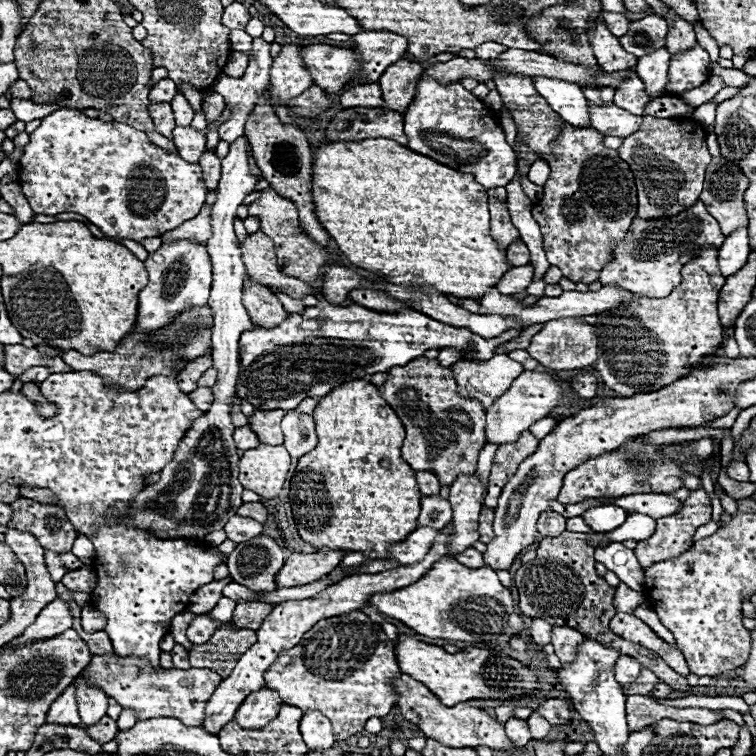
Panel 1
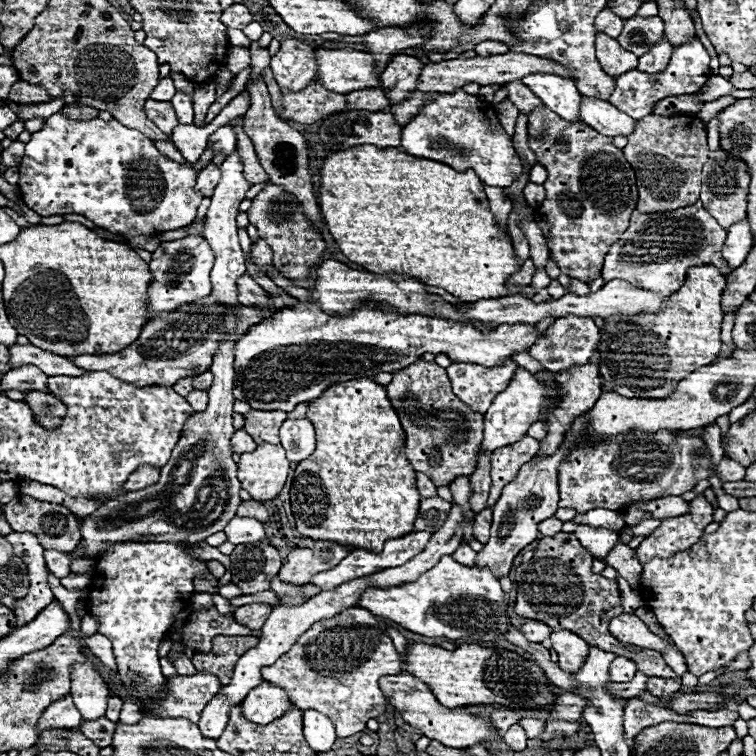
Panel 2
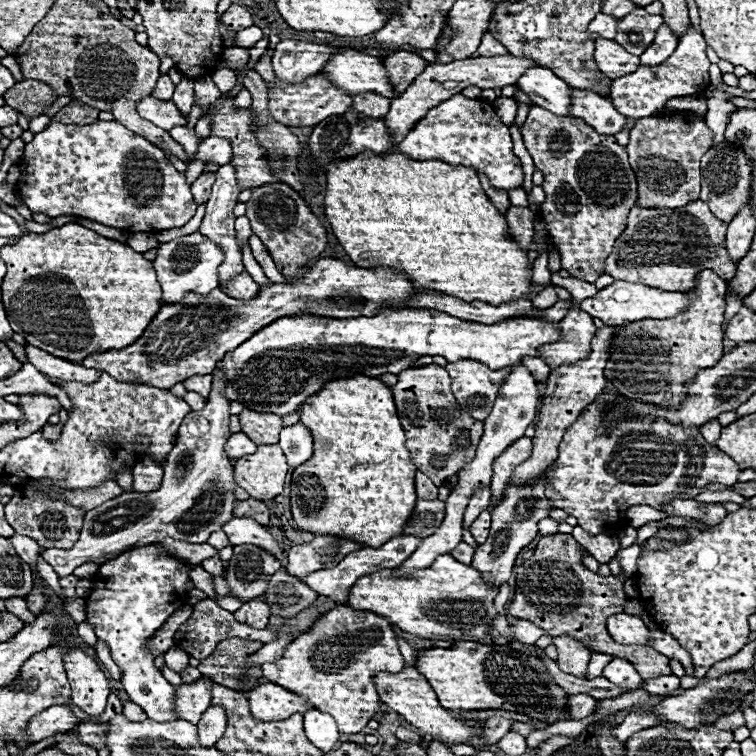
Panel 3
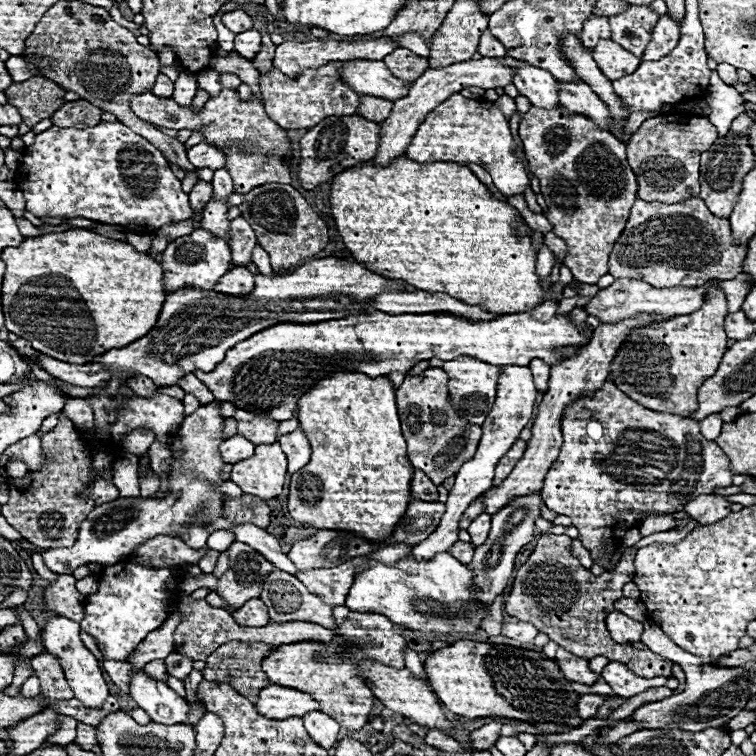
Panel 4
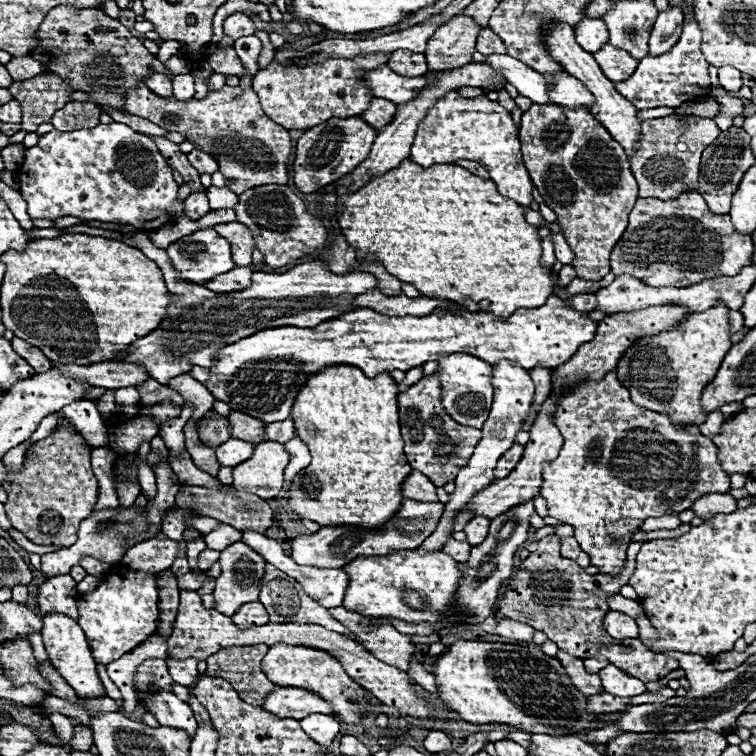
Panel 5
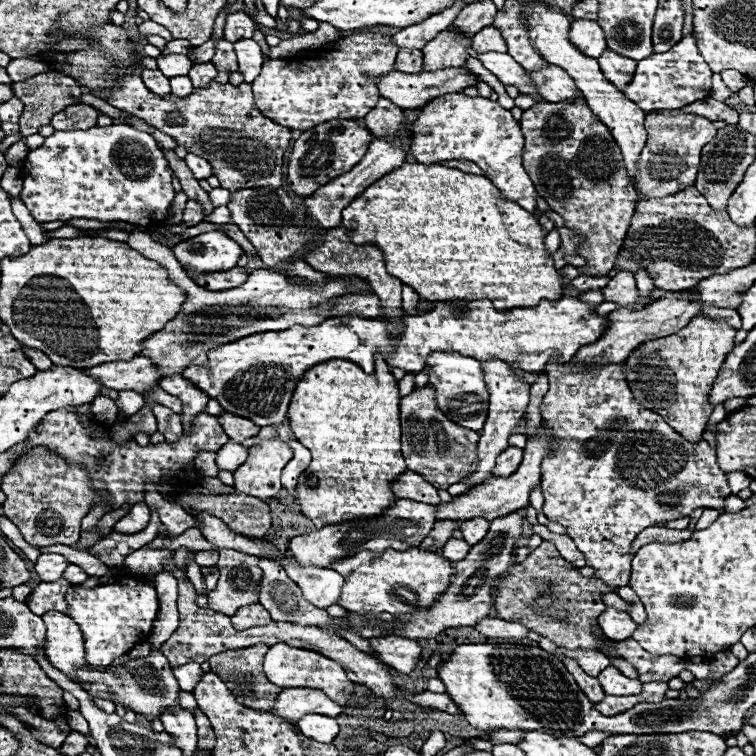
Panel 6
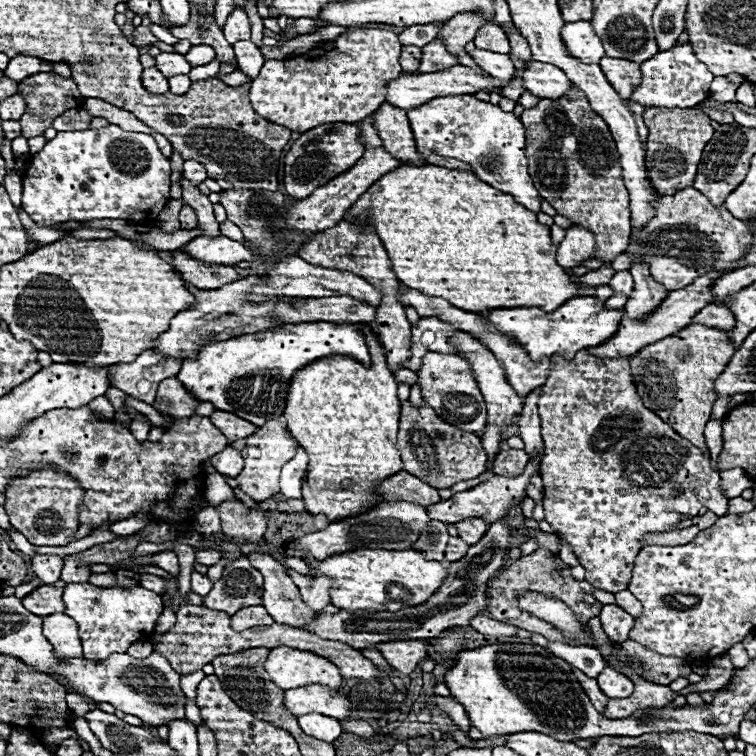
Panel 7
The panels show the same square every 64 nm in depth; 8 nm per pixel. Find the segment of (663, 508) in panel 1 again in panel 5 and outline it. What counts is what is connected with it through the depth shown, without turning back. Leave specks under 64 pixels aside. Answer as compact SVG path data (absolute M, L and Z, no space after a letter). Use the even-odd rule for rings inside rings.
M714 494L714 496L704 496L702 500L694 502L692 510L696 516L708 516L708 514L730 514L736 510L738 500L730 494Z

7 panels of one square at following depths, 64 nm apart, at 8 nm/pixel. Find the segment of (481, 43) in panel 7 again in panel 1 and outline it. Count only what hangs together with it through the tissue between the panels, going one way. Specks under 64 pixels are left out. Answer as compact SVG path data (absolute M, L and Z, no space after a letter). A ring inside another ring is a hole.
M484 42L484 44L476 46L474 50L480 60L494 60L494 56L498 56L498 52L506 52L506 46L498 44L498 42Z

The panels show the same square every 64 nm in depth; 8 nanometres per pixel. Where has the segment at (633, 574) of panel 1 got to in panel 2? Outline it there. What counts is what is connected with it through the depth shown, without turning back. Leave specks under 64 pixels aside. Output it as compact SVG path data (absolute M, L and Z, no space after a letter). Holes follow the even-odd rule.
M618 544L618 546L608 554L608 558L606 558L604 562L606 562L608 566L616 568L616 572L622 574L634 590L638 590L638 580L640 580L640 576L642 576L642 564L638 562L634 548L630 548L630 546L626 546L626 544Z

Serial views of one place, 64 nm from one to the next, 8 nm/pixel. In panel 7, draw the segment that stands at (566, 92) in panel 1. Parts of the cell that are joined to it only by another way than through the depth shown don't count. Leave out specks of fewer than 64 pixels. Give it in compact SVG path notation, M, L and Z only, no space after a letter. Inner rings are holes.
M474 48L472 52L468 52L468 56L474 58L474 62L488 72L490 76L502 80L502 82L510 82L516 74L516 68L510 60L508 54L496 54L496 52L488 52L488 50L478 50Z

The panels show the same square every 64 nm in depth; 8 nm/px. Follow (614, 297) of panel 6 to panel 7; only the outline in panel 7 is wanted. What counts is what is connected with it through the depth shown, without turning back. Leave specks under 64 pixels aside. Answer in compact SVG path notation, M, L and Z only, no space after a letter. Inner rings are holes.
M622 270L622 272L616 272L614 278L610 280L610 286L614 292L624 292L626 296L630 296L632 292L632 276L628 270Z

